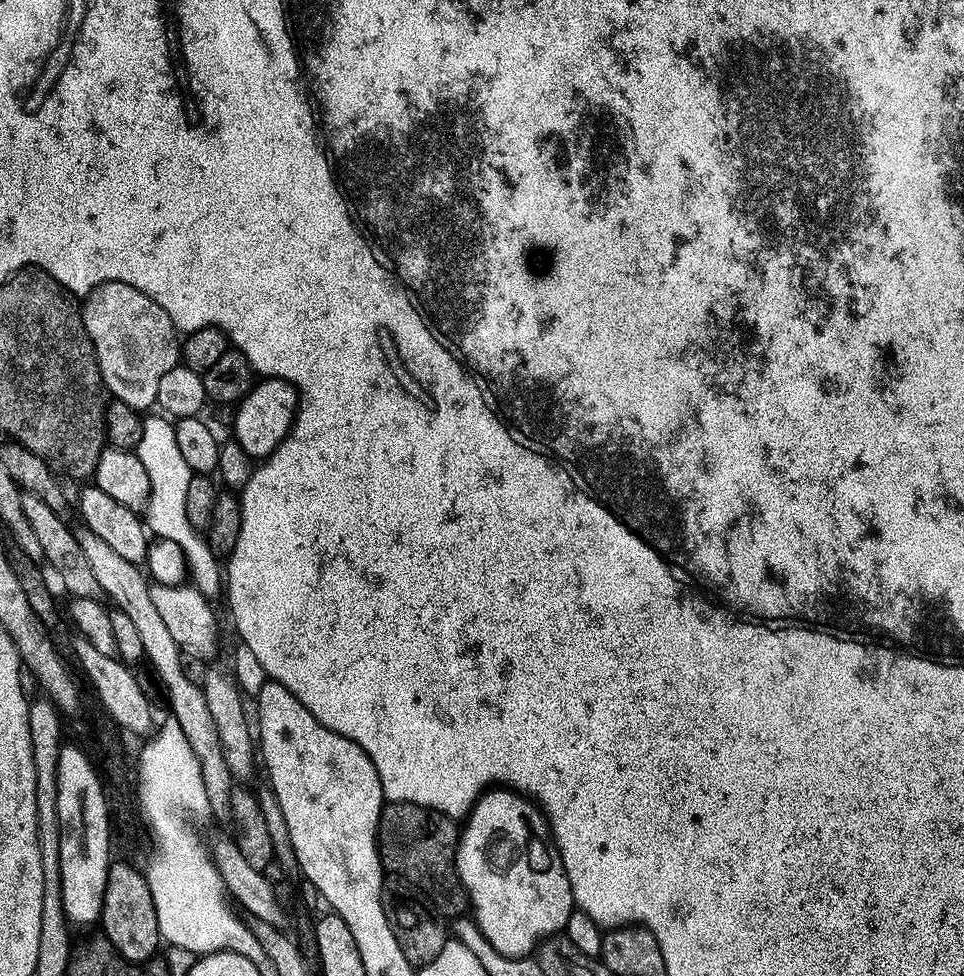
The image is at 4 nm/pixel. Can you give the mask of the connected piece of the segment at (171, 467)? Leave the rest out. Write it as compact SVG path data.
M160 414L155 415L145 419L142 442L134 450L142 466L146 466L146 474L150 474L152 495L148 497L146 524L159 539L178 542L190 565L191 583L203 596L215 598L222 592L221 561L210 550L207 539L189 522L186 514L186 492L194 473L182 458L173 421Z

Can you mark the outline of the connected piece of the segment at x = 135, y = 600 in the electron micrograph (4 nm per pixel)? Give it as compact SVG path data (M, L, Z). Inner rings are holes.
M80 526L75 529L78 546L82 546L82 554L86 554L86 562L90 562L90 570L94 578L98 578L98 586L102 586L104 596L112 599L119 611L125 612L134 621L138 634L142 637L142 646L147 663L152 663L151 671L162 682L166 682L168 691L167 707L172 708L171 715L182 726L190 746L200 762L202 780L206 786L208 812L216 815L224 822L231 821L230 794L234 787L234 777L230 766L226 766L226 758L222 754L222 742L218 738L218 730L214 726L214 718L210 718L210 706L206 706L204 689L201 685L190 682L186 678L186 670L182 670L182 653L178 642L170 635L170 630L162 622L154 602L150 598L150 584L140 573L137 565L126 562L114 549L106 546L98 534L94 534L88 527Z

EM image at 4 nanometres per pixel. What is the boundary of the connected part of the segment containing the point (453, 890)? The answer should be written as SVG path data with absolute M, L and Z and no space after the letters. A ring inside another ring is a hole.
M405 800L385 803L376 828L380 863L393 877L407 880L429 893L432 891L440 899L445 917L460 916L470 908L468 891L462 887L456 873L456 848L460 845L460 834L461 829L453 817L443 816L432 808L423 808Z

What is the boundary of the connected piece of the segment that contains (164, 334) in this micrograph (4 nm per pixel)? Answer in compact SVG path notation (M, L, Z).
M108 280L88 293L81 312L109 395L136 411L151 409L160 379L180 362L180 336L166 310L129 283Z

